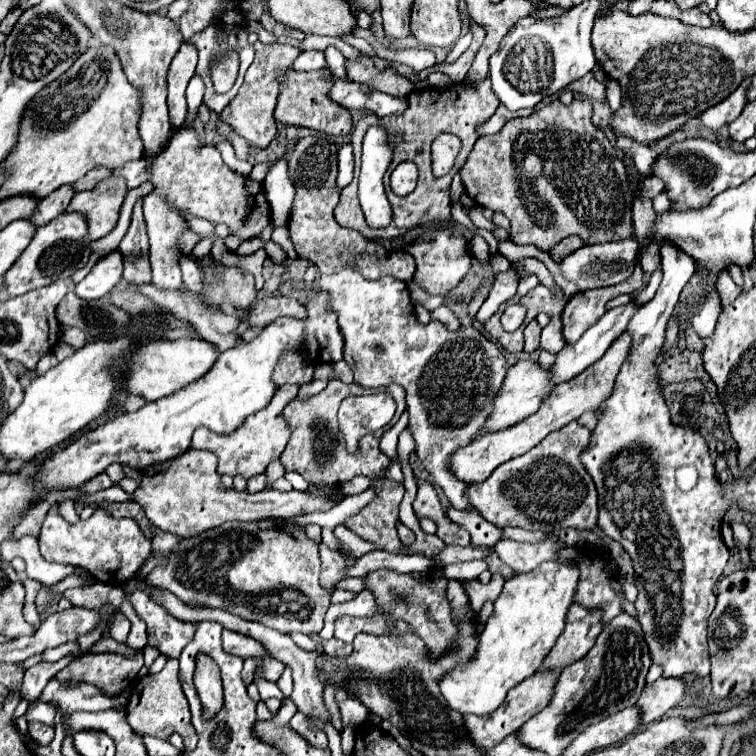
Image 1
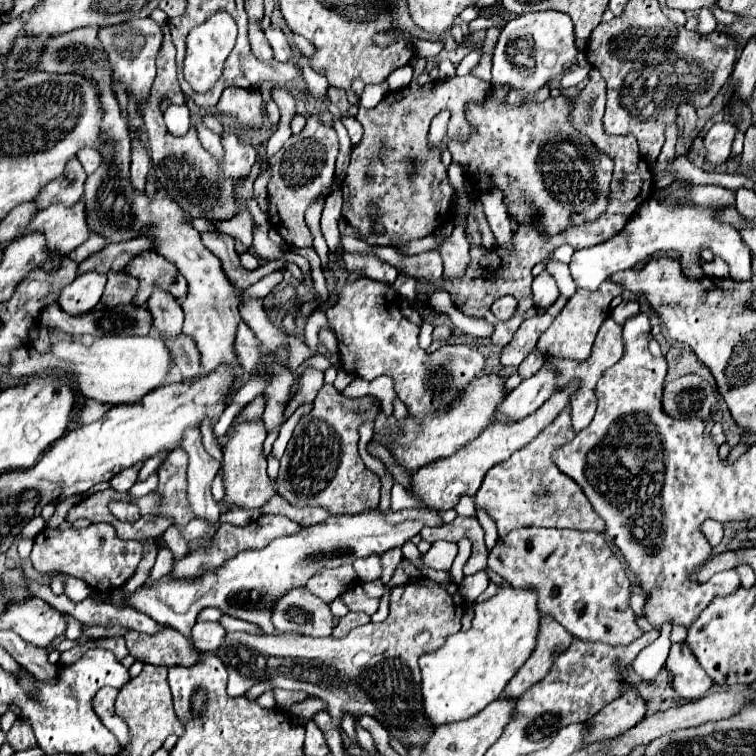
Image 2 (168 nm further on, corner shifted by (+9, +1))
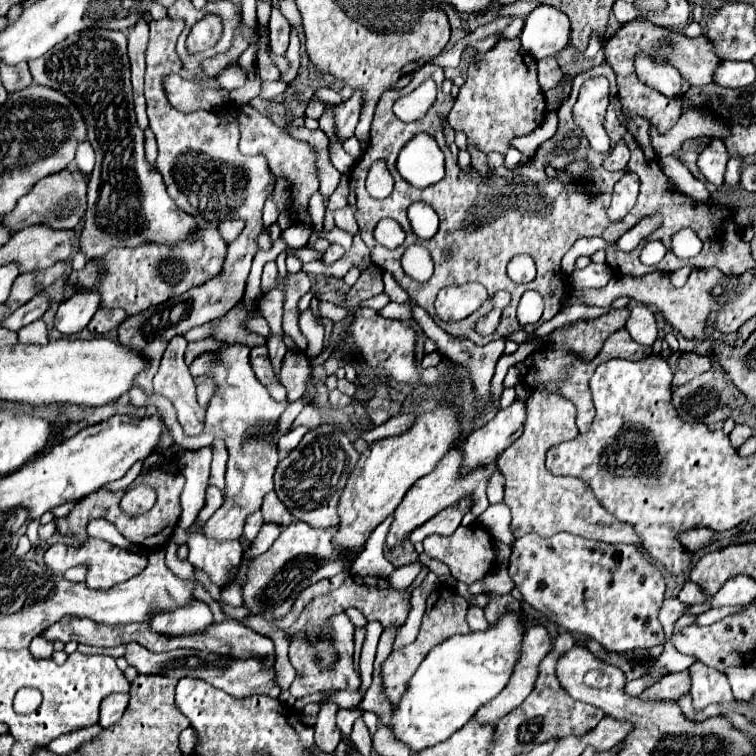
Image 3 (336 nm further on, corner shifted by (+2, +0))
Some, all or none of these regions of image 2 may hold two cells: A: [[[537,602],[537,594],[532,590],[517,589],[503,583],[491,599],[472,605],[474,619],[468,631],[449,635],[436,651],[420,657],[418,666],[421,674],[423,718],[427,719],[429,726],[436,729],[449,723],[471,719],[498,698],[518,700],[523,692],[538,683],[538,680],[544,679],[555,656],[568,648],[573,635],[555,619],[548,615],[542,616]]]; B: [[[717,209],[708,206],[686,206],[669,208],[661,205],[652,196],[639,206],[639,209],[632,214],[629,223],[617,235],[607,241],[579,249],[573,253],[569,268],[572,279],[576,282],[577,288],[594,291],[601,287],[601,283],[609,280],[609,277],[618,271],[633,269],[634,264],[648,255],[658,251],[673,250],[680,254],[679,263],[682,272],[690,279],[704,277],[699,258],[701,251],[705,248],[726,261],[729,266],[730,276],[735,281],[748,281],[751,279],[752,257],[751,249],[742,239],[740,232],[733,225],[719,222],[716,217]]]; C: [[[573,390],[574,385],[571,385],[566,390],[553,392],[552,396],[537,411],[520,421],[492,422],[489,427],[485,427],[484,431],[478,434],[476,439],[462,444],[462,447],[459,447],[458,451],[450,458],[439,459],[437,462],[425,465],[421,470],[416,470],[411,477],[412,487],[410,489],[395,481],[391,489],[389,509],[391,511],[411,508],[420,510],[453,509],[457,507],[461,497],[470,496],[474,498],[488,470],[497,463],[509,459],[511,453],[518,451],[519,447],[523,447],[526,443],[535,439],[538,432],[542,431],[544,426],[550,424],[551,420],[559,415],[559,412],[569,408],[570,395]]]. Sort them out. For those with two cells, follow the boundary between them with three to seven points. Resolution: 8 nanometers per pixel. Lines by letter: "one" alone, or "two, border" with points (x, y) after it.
A: two, border (543, 616), (538, 623), (533, 649), (505, 685), (500, 693), (501, 697)
B: one
C: two, border (409, 489), (418, 498), (428, 508)

